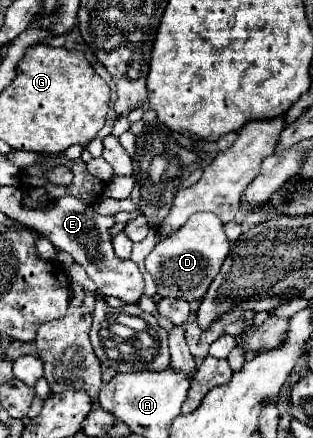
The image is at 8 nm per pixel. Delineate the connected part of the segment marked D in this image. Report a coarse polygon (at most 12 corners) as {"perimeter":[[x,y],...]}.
{"perimeter":[[196,213],[156,243],[146,271],[160,297],[196,303],[230,245],[222,221]]}

